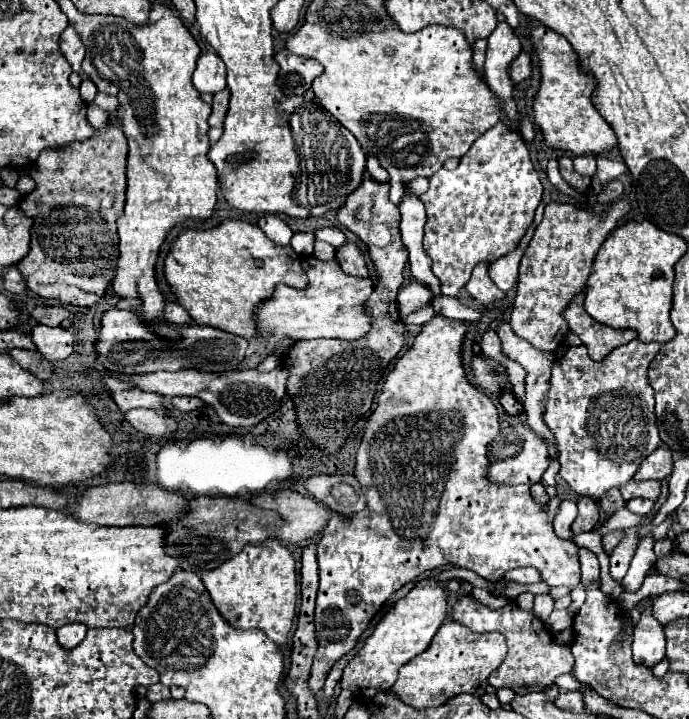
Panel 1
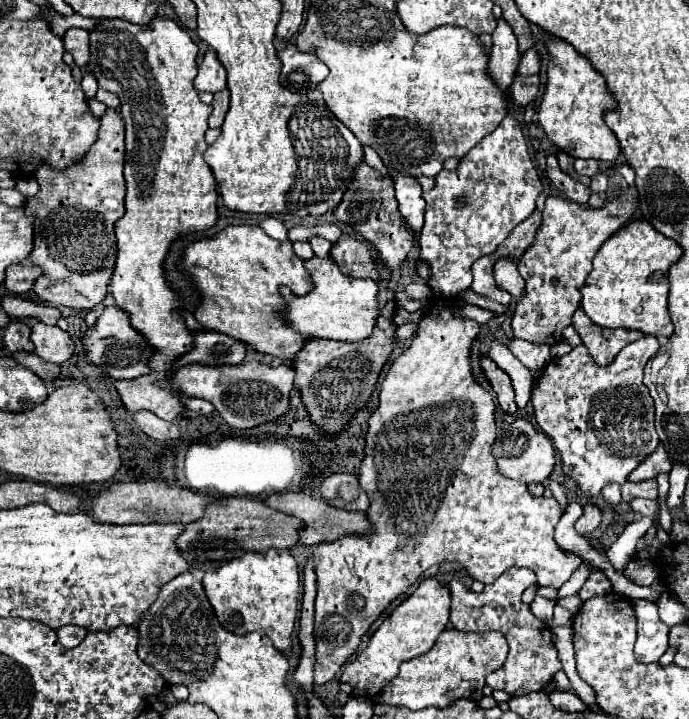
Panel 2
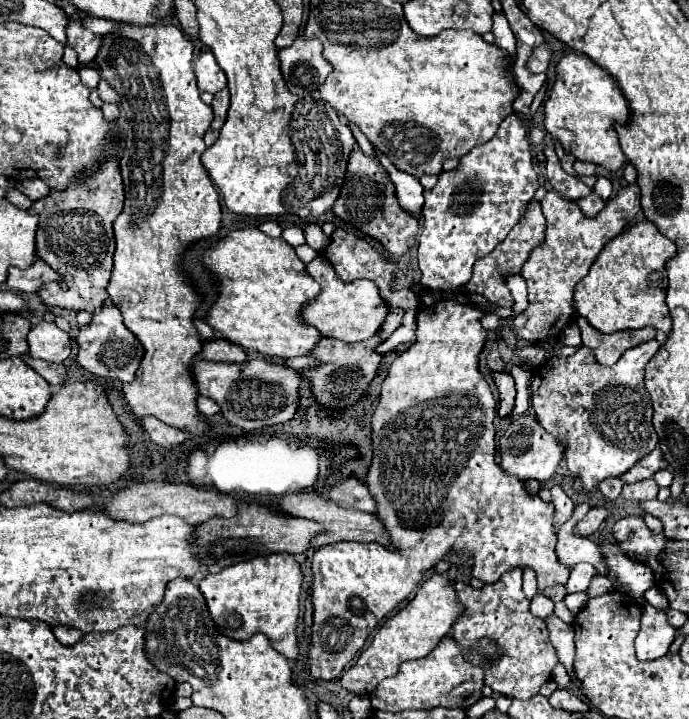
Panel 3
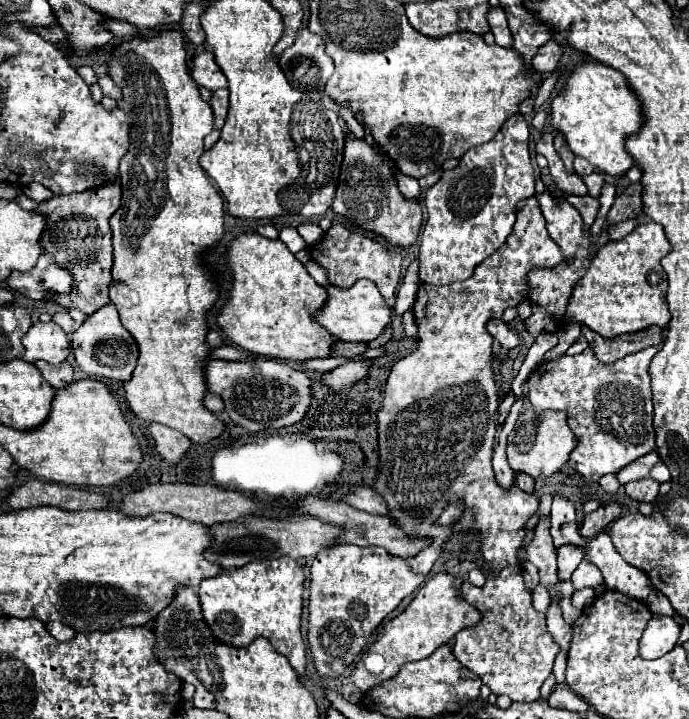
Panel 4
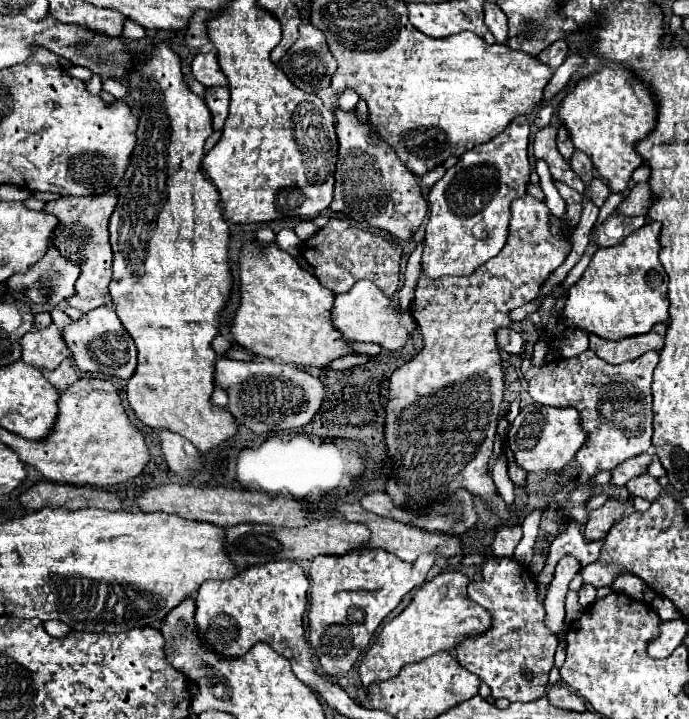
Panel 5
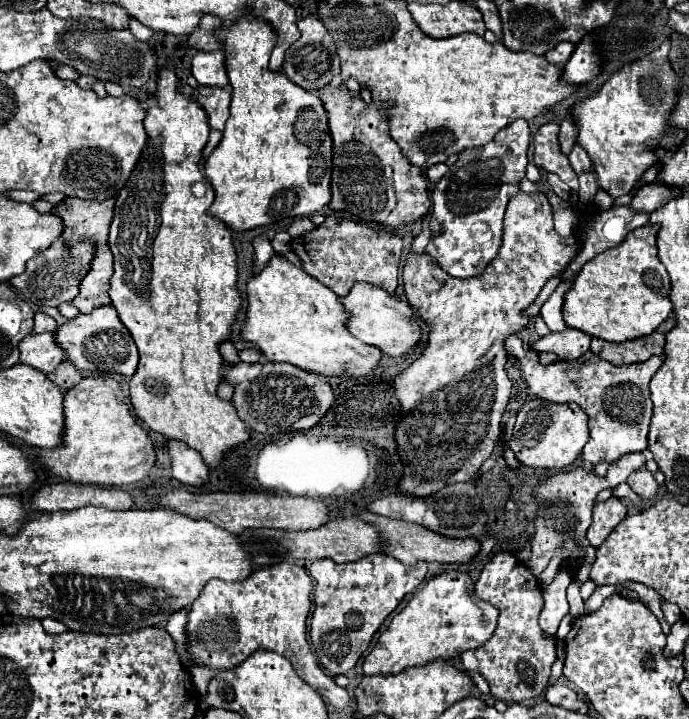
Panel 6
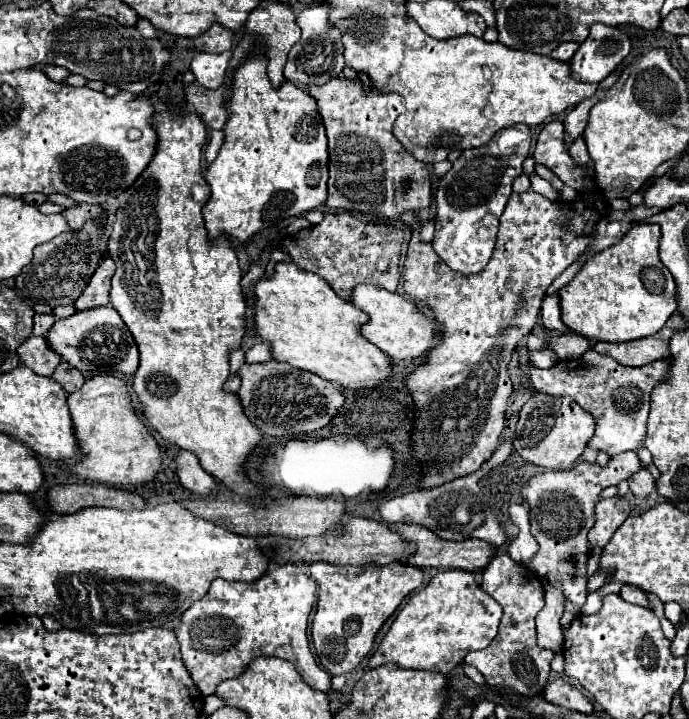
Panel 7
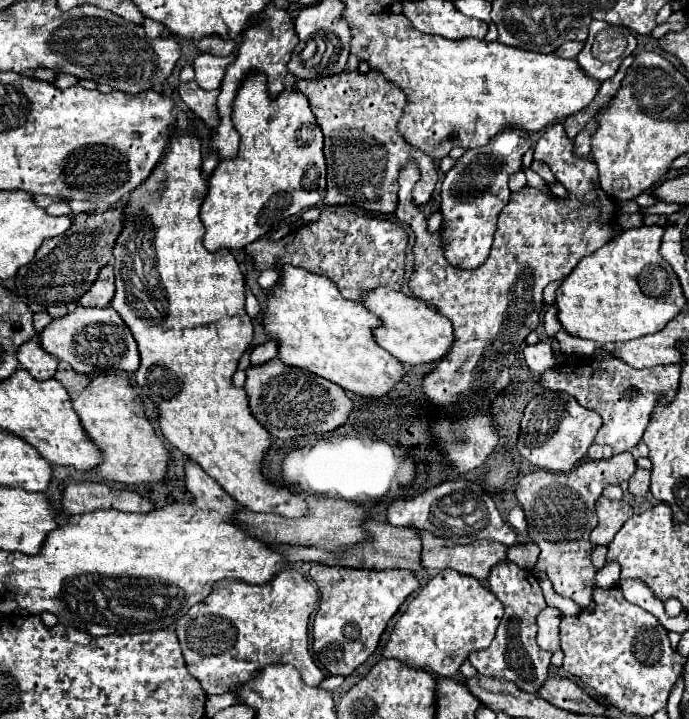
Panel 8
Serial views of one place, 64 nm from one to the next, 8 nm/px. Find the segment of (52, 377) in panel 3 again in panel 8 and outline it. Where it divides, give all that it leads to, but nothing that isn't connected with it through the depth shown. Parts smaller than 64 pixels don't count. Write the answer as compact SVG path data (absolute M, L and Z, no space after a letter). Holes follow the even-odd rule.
M64 362L58 364L54 378L68 390L70 396L76 396L78 392L82 392L90 382L90 378L86 374L78 374L76 370L70 368L70 364L64 364Z

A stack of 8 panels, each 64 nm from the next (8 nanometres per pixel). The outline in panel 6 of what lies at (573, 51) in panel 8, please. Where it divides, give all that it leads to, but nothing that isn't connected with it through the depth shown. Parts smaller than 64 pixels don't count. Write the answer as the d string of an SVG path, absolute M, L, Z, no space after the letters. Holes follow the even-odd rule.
M560 42L560 44L556 44L550 52L546 52L544 58L546 58L548 62L552 62L552 64L564 66L564 64L568 62L572 50L574 50L574 44L572 44L572 42Z

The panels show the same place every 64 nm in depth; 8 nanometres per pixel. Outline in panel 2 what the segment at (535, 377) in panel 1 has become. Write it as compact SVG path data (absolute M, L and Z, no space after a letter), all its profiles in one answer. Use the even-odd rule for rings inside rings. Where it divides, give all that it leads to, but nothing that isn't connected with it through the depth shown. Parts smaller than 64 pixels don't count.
M510 338L508 350L532 372L532 380L538 380L546 368L546 364L552 360L550 348L524 342L520 338Z

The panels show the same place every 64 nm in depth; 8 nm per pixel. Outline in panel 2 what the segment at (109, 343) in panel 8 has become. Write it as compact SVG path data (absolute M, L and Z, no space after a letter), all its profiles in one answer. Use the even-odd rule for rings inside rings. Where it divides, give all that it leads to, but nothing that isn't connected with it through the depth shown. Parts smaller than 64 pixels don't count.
M106 306L102 316L98 318L96 326L92 326L86 332L82 342L84 342L84 348L88 350L88 358L96 366L106 368L108 376L112 376L112 378L126 378L126 380L130 380L130 378L138 378L138 376L144 376L144 374L152 372L150 358L156 352L154 346L150 346L150 342L138 330L132 328L128 312L124 312L118 306Z

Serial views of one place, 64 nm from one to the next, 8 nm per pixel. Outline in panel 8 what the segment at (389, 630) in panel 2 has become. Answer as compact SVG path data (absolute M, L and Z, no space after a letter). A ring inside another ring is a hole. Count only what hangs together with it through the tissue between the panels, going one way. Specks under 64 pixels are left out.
M444 570L428 580L406 606L406 612L398 618L382 648L382 658L396 658L410 668L428 668L438 676L452 676L470 652L490 646L502 614L504 606L500 600L496 600L496 596L492 596L476 578Z

